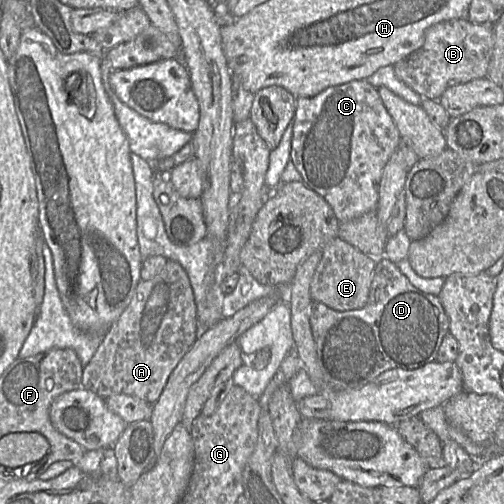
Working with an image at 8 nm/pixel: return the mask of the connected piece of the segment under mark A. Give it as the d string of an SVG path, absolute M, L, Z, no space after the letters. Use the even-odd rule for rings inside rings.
M167 260L163 269L152 279L139 282L131 302L109 327L95 354L83 367L81 387L104 399L125 394L153 405L159 399L170 374L196 339L196 305L189 277L178 262Z

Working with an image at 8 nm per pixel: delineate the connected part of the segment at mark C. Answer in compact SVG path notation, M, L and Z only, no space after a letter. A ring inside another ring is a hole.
M353 80L345 84L331 86L313 97L300 97L296 101L296 110L293 119L293 135L291 140L291 162L299 172L302 182L310 189L322 196L333 209L333 212L340 223L344 223L368 212L376 211L378 205L378 187L383 169L390 159L391 155L398 149L401 136L397 127L387 112L377 88L370 83L361 80Z

